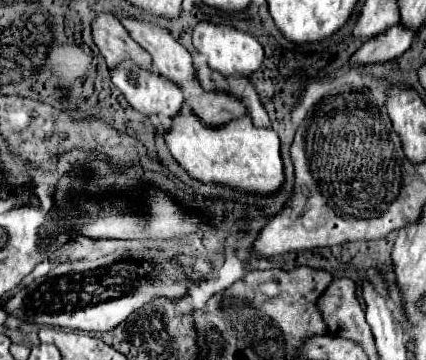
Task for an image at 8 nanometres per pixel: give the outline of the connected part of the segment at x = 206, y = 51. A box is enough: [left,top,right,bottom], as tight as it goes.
[193,22,265,78]

